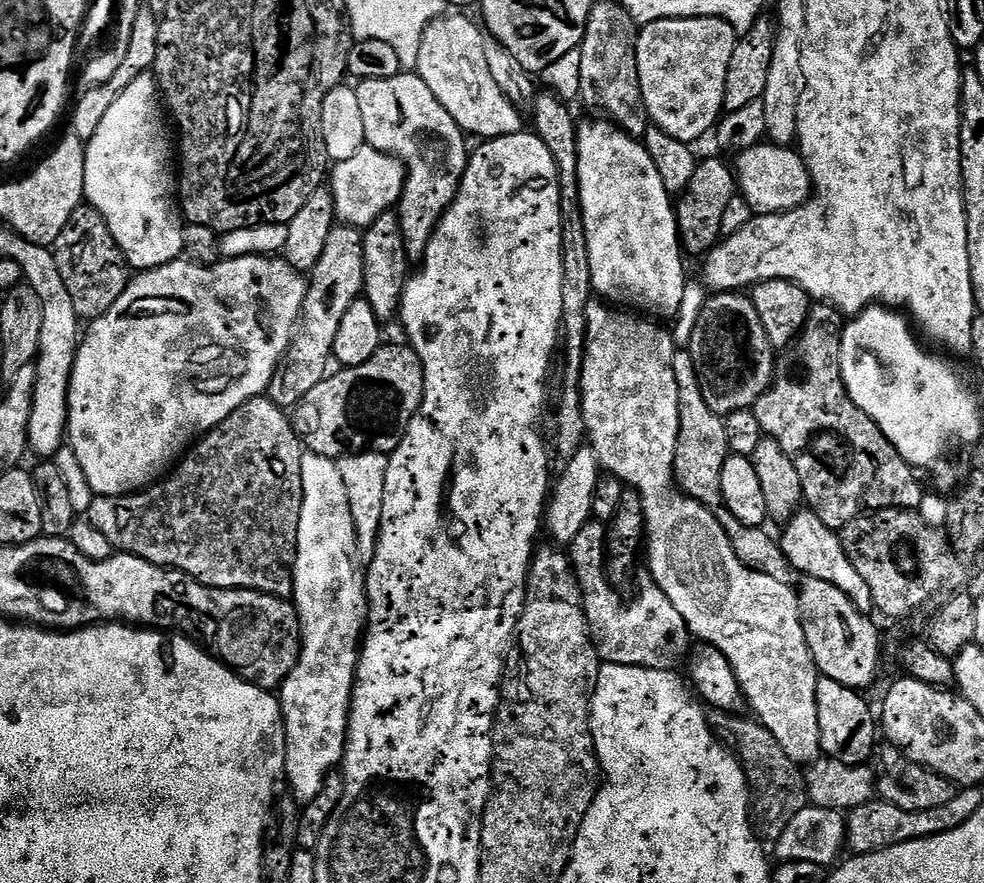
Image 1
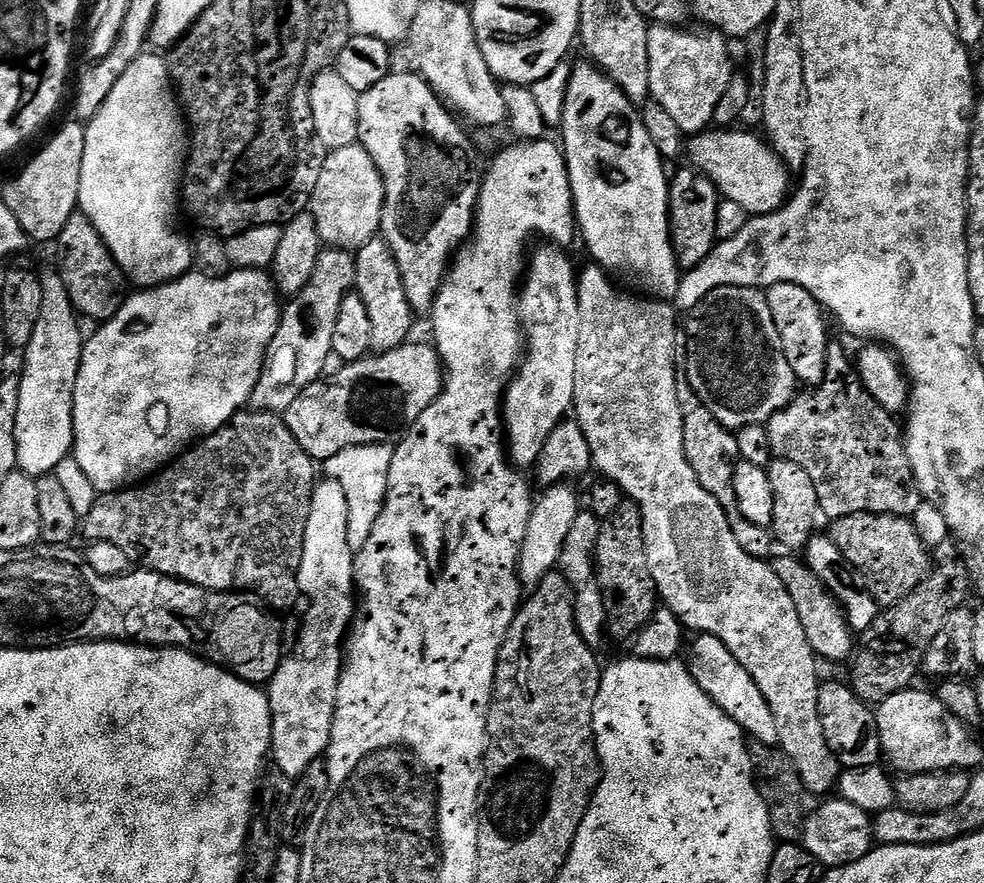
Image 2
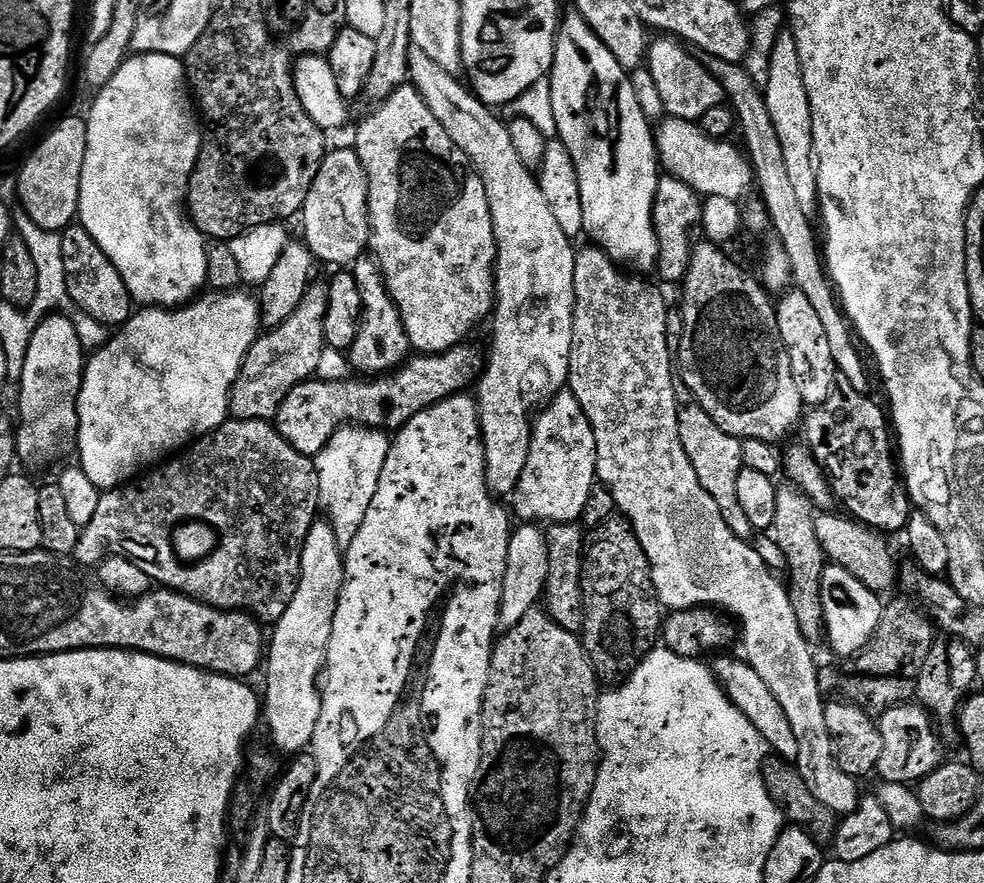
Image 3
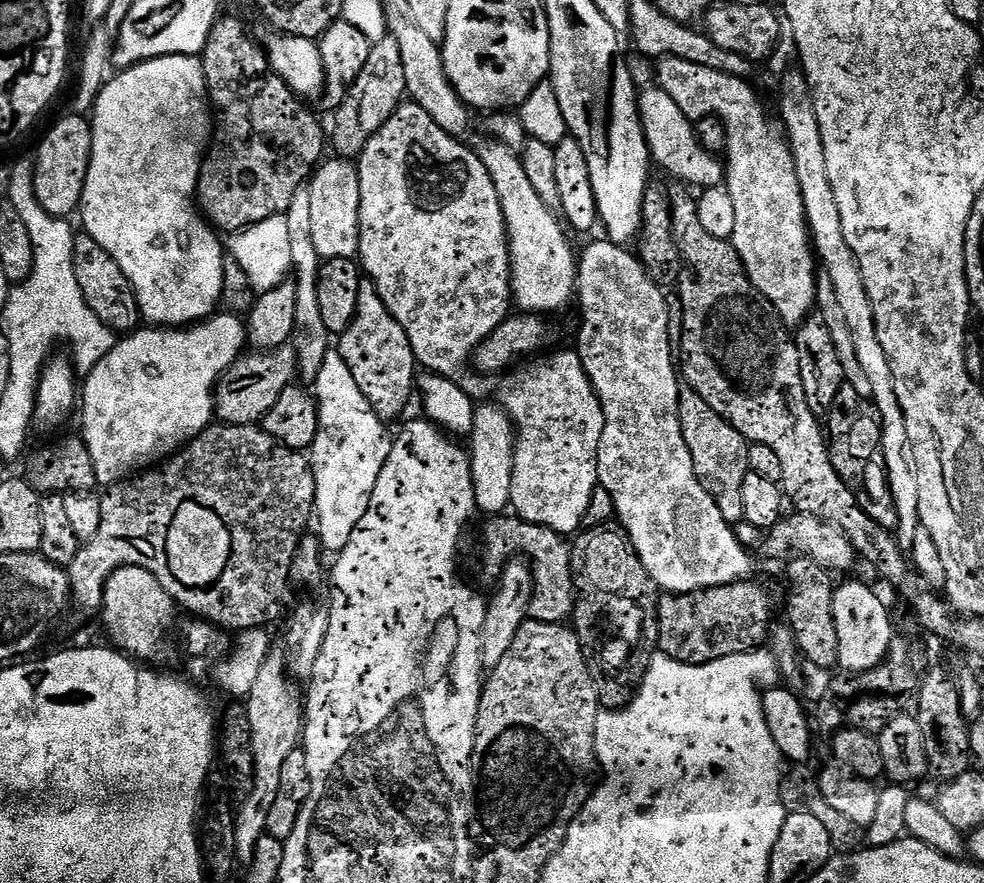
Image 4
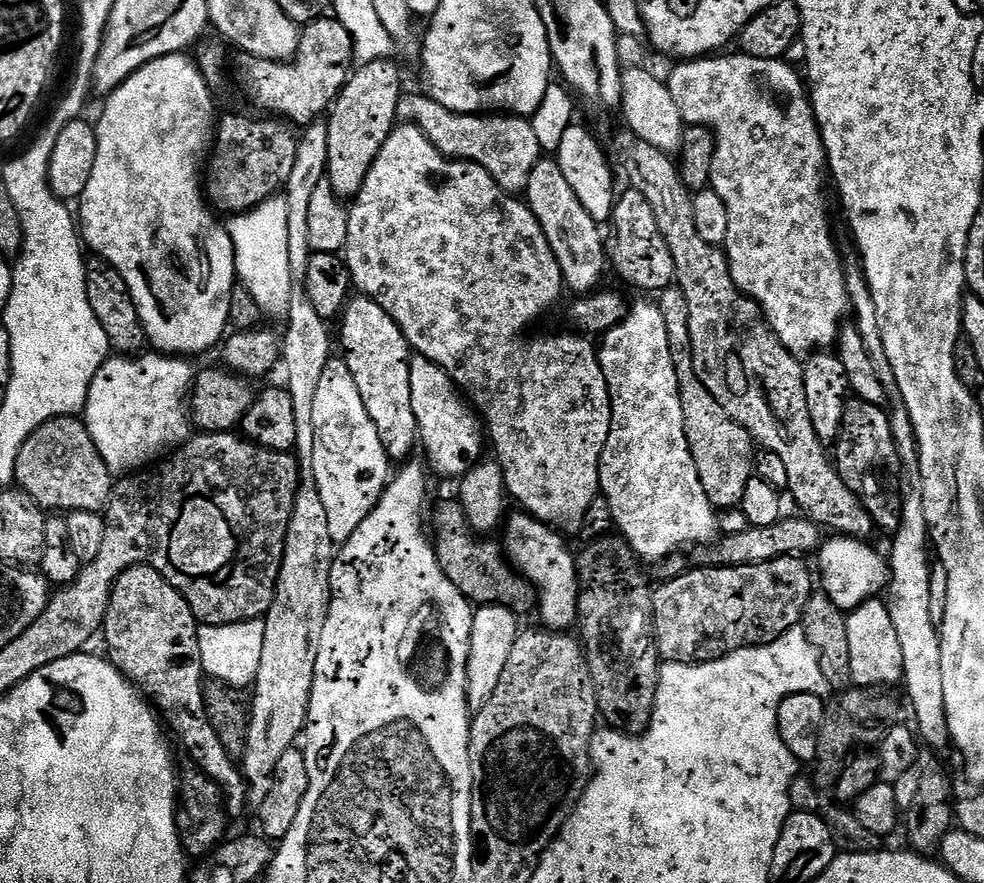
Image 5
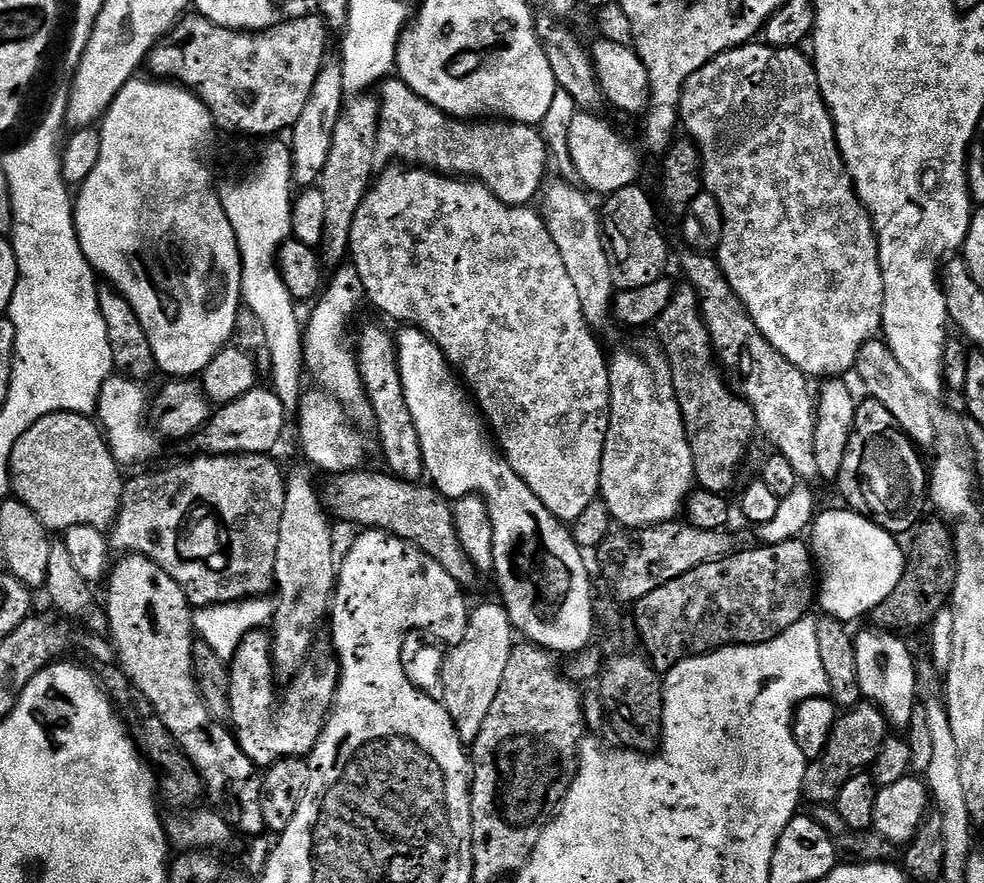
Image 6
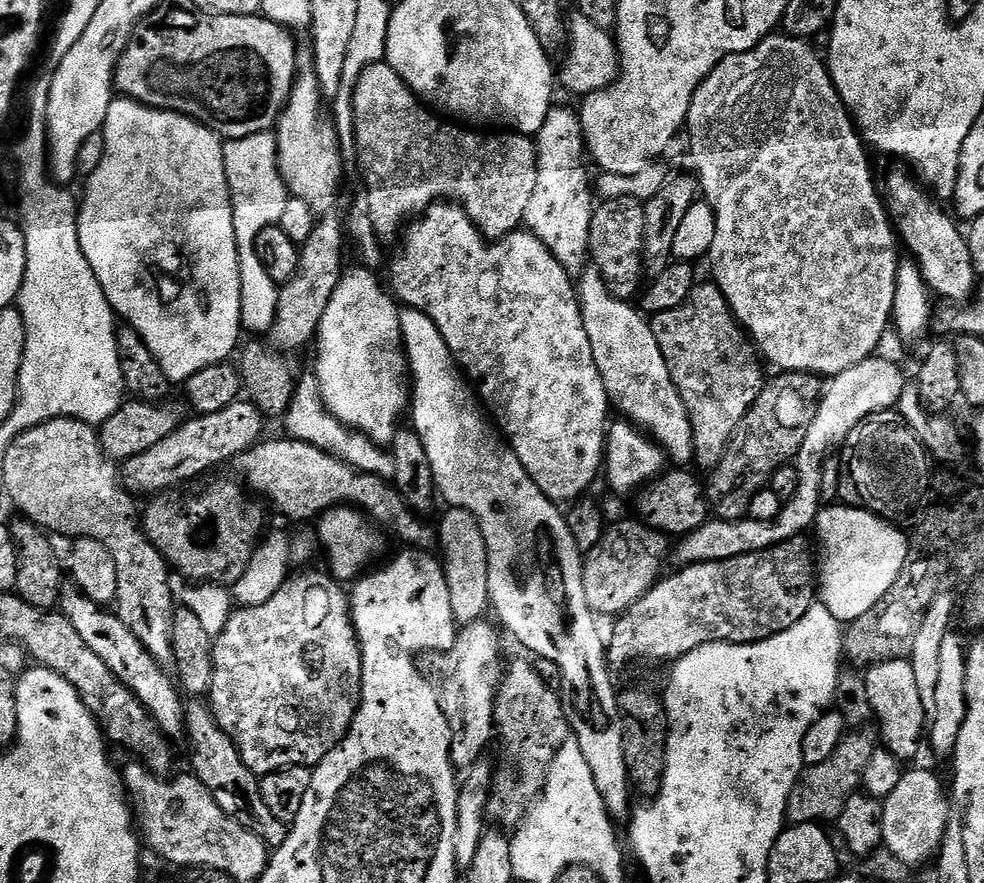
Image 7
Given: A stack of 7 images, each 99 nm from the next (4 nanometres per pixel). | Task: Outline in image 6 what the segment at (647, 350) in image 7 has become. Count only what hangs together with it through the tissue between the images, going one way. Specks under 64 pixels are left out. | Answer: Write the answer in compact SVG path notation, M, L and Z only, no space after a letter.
M575 183L550 184L542 192L542 212L548 222L550 238L554 238L554 246L558 246L566 271L574 281L586 322L590 326L597 326L596 324L602 323L604 319L609 319L614 299L610 262L606 262L604 236L600 233L600 212L597 205L595 208L587 200L589 197Z

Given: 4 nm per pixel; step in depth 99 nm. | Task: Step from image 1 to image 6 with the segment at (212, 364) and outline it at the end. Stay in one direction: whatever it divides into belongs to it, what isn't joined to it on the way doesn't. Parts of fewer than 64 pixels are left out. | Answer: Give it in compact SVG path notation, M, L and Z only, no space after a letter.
M113 374L102 386L96 403L95 415L103 431L108 448L114 454L117 464L144 464L160 452L161 437L150 423L150 392L139 380L129 380L126 376Z

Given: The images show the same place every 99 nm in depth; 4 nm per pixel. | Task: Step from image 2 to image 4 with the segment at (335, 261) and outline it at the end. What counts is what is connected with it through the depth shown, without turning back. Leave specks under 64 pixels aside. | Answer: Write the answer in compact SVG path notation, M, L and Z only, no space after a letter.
M291 343L284 344L275 352L241 354L216 382L215 419L222 424L259 425L266 413L274 407L274 402L278 402L282 390L293 387L297 376L296 350Z

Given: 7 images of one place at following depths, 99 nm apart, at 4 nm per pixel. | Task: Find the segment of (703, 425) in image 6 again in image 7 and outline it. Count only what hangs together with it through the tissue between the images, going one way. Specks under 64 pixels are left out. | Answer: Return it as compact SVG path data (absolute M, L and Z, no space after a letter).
M715 282L707 283L697 283L690 298L686 298L682 306L674 306L674 310L662 310L662 314L651 317L650 323L654 338L658 338L658 350L662 350L662 358L666 358L666 370L670 370L670 378L688 411L694 434L695 467L711 470L718 466L718 462L722 462L722 454L726 454L726 446L732 441L742 418L746 418L750 406L754 406L764 389L766 375L760 369L761 357L740 321L732 313L728 299Z

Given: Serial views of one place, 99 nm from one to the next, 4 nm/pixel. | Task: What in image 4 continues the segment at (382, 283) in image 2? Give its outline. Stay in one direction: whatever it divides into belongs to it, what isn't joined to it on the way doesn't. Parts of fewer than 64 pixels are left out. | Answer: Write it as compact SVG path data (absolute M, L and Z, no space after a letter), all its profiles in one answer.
M361 279L358 286L358 310L352 319L352 325L338 337L338 351L346 358L358 390L366 394L374 414L385 422L396 420L414 400L414 389L418 384L418 365L416 355L406 338L406 330L398 326L394 314L386 310L386 302L376 292L374 282Z

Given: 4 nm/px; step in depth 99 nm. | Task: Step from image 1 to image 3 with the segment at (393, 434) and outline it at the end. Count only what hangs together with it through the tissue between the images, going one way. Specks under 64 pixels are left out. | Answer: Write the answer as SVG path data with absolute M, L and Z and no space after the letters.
M465 342L449 352L413 355L391 374L356 378L360 380L304 380L286 394L274 423L294 450L315 458L336 431L348 425L383 430L388 434L399 432L418 413L441 404L449 396L467 393L483 376L485 367L485 349Z

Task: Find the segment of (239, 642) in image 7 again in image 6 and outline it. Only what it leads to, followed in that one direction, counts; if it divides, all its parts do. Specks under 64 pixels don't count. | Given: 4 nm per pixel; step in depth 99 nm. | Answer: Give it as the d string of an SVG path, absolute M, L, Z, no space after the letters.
M267 631L252 632L238 646L232 656L230 674L230 727L240 743L240 749L261 769L291 756L307 758L316 750L328 713L340 685L340 665L335 655L316 656L305 660L304 665L291 677L284 712L276 712L276 684L272 681L272 642Z

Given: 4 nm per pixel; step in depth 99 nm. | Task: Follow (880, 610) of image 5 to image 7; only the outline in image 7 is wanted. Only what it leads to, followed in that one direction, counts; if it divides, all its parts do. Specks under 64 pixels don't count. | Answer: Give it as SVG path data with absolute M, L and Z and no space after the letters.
M907 659L887 660L867 669L863 678L883 747L890 749L901 762L909 762L919 754L920 743L926 740L926 713L922 698L918 698L918 685L911 663Z

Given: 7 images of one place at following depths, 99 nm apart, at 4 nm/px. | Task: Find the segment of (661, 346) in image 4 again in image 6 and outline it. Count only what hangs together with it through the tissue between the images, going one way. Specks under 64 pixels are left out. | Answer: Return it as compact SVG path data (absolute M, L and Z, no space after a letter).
M636 352L611 353L608 362L610 378L610 418L606 442L602 450L602 474L599 499L610 506L610 514L617 525L625 529L654 528L675 521L694 491L696 471L690 454L690 442L684 429L680 407L672 394L667 375L659 376L652 364Z

